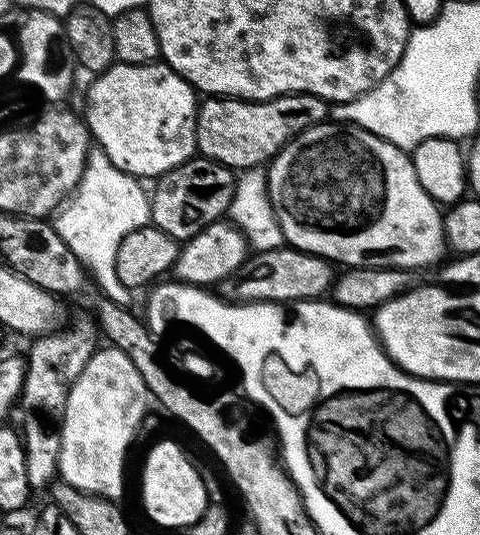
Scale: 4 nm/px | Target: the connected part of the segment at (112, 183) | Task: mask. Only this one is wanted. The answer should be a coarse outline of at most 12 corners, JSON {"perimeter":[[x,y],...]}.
{"perimeter":[[100,150],[55,219],[59,238],[121,298],[117,251],[151,196]]}

